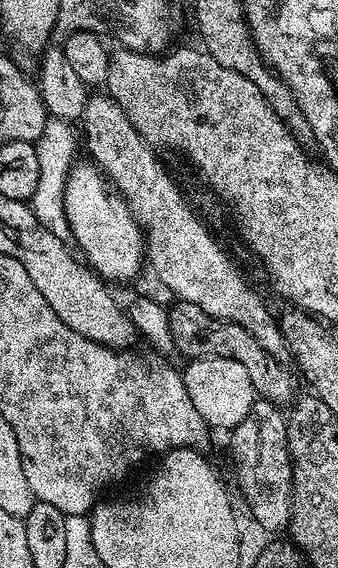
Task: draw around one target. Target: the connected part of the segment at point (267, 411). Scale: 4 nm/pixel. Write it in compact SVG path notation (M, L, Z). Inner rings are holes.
M259 398L253 405L252 409L248 413L248 417L244 417L244 421L240 421L240 425L236 425L230 432L230 447L234 450L234 463L238 466L238 487L242 490L242 495L246 498L246 503L250 506L250 515L255 519L256 522L259 523L260 526L263 527L266 531L274 531L270 533L278 533L278 531L287 526L290 522L290 508L292 506L292 484L294 482L294 468L290 462L290 450L288 449L288 441L286 440L286 421L287 416L285 414L282 415L277 406L271 403L269 399Z

